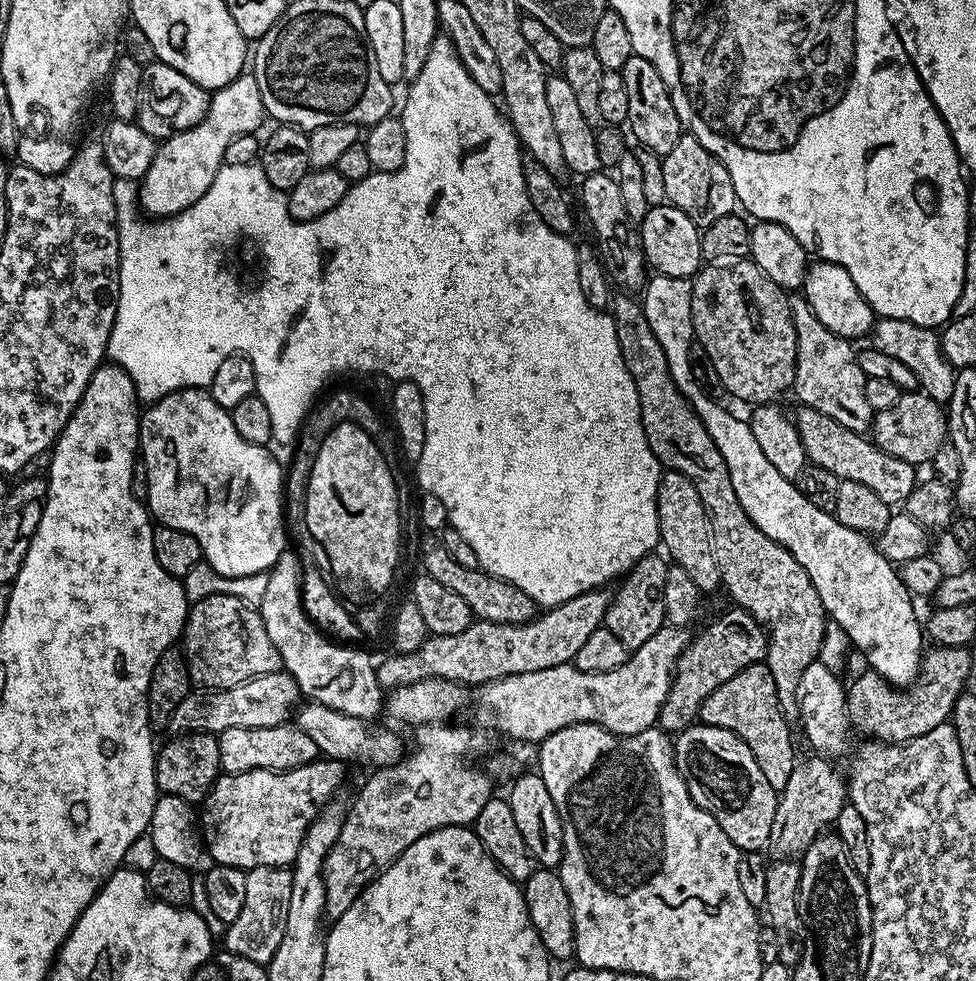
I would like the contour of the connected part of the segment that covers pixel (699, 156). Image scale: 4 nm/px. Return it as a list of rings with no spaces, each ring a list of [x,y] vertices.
[[[681,134],[674,150],[662,158],[662,183],[666,185],[667,203],[686,213],[697,226],[718,222],[718,218],[737,211],[734,182],[726,166],[691,134]]]

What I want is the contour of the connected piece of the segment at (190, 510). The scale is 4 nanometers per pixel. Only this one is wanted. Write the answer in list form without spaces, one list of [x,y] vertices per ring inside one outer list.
[[[179,388],[177,392],[166,394],[151,405],[143,413],[140,421],[140,452],[146,468],[149,470],[149,496],[146,507],[163,527],[186,530],[186,534],[194,534],[194,538],[198,538],[198,546],[202,546],[203,561],[208,563],[218,574],[234,579],[267,572],[286,551],[286,544],[284,544],[284,542],[286,543],[285,501],[282,499],[285,495],[286,472],[282,464],[280,468],[279,462],[268,451],[269,449],[265,445],[246,442],[246,438],[242,438],[242,434],[238,434],[232,421],[231,411],[218,406],[218,402],[214,402],[211,391],[203,388]]]

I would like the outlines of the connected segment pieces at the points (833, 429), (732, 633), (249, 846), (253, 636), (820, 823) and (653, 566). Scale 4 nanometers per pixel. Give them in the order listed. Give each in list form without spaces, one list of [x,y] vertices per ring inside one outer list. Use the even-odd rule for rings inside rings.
[[[803,406],[797,409],[794,412],[796,429],[811,463],[822,466],[822,470],[830,470],[830,474],[838,474],[840,480],[853,480],[862,482],[862,486],[870,486],[870,490],[874,490],[874,494],[889,506],[903,505],[910,498],[918,483],[917,465],[902,462],[902,458],[894,458],[894,454],[886,454],[886,450],[879,448],[867,435],[842,426],[842,422],[834,422],[834,418],[818,410]]]
[[[732,606],[729,609],[725,616],[718,617],[705,632],[700,632],[697,636],[693,635],[684,648],[684,653],[676,659],[676,670],[672,674],[672,685],[668,691],[666,702],[660,711],[658,721],[659,727],[663,731],[669,734],[683,732],[699,717],[702,702],[706,702],[706,698],[710,694],[714,694],[714,690],[718,690],[718,686],[722,686],[722,682],[730,682],[730,678],[734,678],[734,674],[746,670],[746,666],[761,663],[767,657],[768,634],[764,625],[757,622],[743,608]]]
[[[317,758],[306,766],[291,768],[285,772],[250,770],[235,774],[221,774],[208,789],[202,801],[202,837],[207,855],[213,856],[216,864],[231,868],[257,868],[258,866],[291,866],[296,861],[298,850],[306,830],[314,823],[321,810],[333,803],[336,791],[344,780],[345,765],[338,760]]]
[[[218,593],[193,603],[182,633],[182,651],[193,685],[204,690],[233,688],[255,676],[281,671],[280,655],[266,634],[259,611],[230,593]]]
[[[823,755],[813,757],[805,764],[804,761],[797,763],[794,774],[790,774],[790,782],[786,782],[786,790],[779,793],[776,801],[774,826],[768,839],[768,848],[775,859],[790,860],[803,854],[816,836],[835,825],[838,814],[848,800],[848,785],[841,769],[839,772],[831,768]]]
[[[649,554],[643,556],[637,564],[632,565],[628,569],[626,575],[619,581],[620,589],[617,590],[616,596],[611,597],[608,613],[604,615],[603,627],[610,630],[610,634],[614,634],[614,638],[618,638],[618,642],[622,642],[622,646],[626,646],[630,650],[635,650],[638,646],[642,646],[642,642],[646,642],[650,638],[654,638],[654,634],[658,629],[665,627],[664,619],[664,591],[666,590],[666,574],[668,573],[670,564],[663,555]]]

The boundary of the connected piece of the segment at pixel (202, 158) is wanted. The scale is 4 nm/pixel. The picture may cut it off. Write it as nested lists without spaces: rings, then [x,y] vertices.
[[[251,71],[241,72],[238,78],[234,78],[226,86],[215,89],[211,93],[208,102],[208,113],[190,130],[175,132],[157,147],[154,162],[150,162],[150,170],[146,170],[142,183],[138,188],[138,204],[145,213],[152,218],[171,218],[177,216],[182,210],[194,206],[206,190],[210,190],[210,182],[218,174],[218,170],[224,164],[226,146],[236,136],[246,136],[257,131],[256,127],[266,120],[266,113],[262,106],[262,94],[258,94],[258,82]]]

